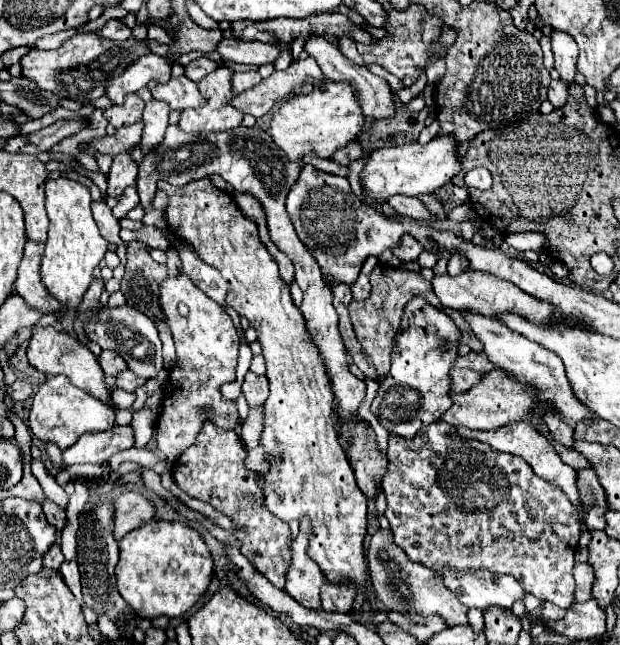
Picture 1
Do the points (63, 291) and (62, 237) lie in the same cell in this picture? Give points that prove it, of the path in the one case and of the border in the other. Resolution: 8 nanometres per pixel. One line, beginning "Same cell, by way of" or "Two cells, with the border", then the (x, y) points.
Same cell, by way of (65, 265), (60, 249)

